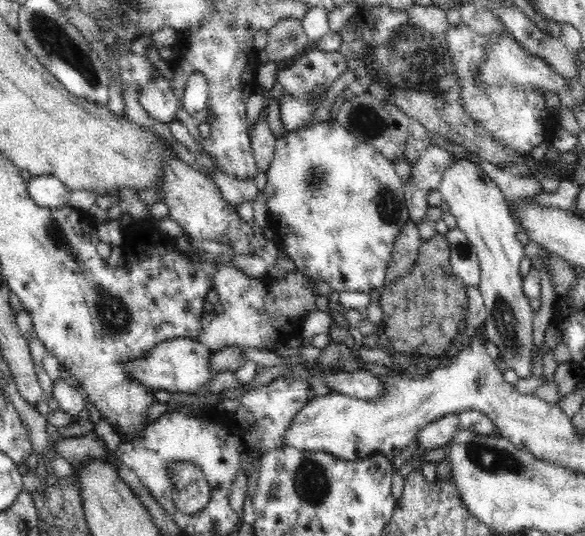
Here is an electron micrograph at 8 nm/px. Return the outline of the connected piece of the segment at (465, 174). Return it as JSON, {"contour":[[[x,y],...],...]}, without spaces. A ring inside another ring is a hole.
{"contour":[[[454,156],[453,162],[449,162],[449,166],[443,170],[438,191],[457,219],[458,229],[476,248],[480,264],[478,288],[486,307],[483,324],[486,340],[497,345],[498,356],[511,370],[515,370],[519,378],[531,378],[533,352],[537,352],[533,345],[533,318],[536,311],[531,309],[530,299],[523,292],[524,279],[519,271],[519,263],[524,257],[524,243],[519,242],[520,235],[510,217],[505,196],[481,166]]]}

